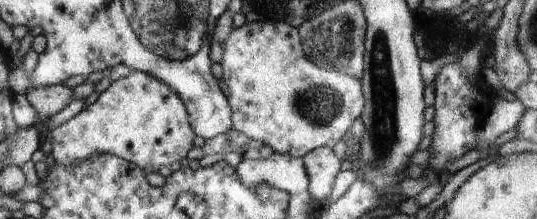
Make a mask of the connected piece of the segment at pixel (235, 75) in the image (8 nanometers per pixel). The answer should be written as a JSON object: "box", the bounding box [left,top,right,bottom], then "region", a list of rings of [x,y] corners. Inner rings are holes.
{"box":[223,22,366,157],"region":[[[246,22],[233,29],[223,47],[223,79],[229,87],[235,131],[269,145],[274,152],[303,157],[316,148],[333,148],[366,108],[361,94],[361,78],[319,68],[308,59],[297,28],[287,23]]]}

